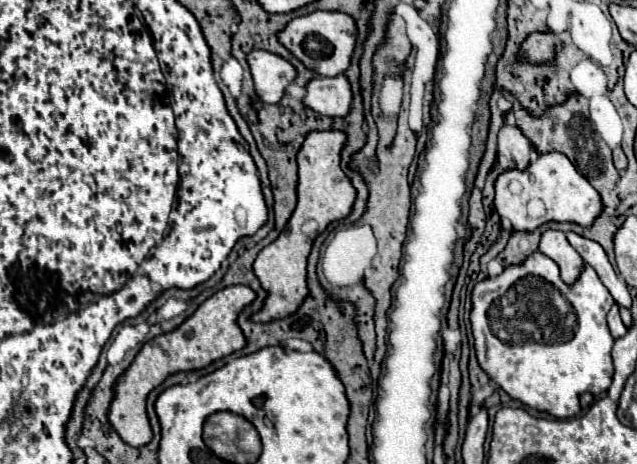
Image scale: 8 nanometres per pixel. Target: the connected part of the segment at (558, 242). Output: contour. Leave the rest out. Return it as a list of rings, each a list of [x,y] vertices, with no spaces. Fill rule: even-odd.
[[[545,231],[541,237],[539,251],[559,265],[561,279],[567,285],[573,285],[573,281],[577,281],[577,277],[581,275],[581,269],[583,269],[583,261],[581,261],[581,255],[569,245],[565,233]]]

